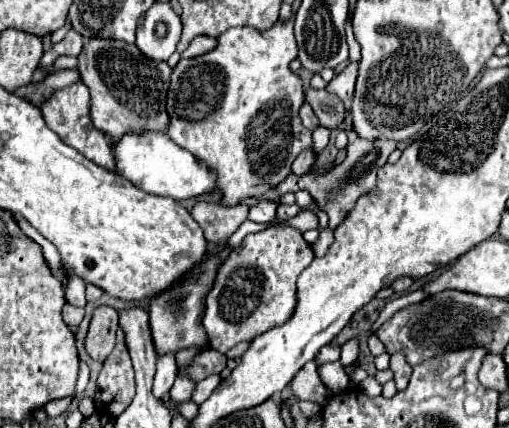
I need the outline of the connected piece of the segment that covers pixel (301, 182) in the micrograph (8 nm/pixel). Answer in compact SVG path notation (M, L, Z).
M357 138L355 142L351 142L347 146L347 158L335 166L327 176L317 176L315 172L307 172L303 176L291 174L287 180L283 180L283 184L277 186L279 196L287 194L287 192L297 192L297 190L307 190L321 206L321 210L325 210L329 214L329 228L335 230L343 218L349 214L349 210L355 206L357 198L361 194L367 194L375 188L377 182L377 170L387 162L389 154L397 148L397 142L393 140L365 140L365 138Z

